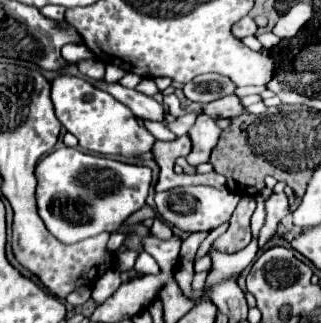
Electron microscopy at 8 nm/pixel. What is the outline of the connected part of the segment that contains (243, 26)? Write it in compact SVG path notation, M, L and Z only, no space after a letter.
M245 16L245 18L241 18L237 24L233 24L233 36L237 36L237 38L251 36L251 34L255 34L255 32L257 32L257 24L255 24L255 20L251 20L249 16Z

